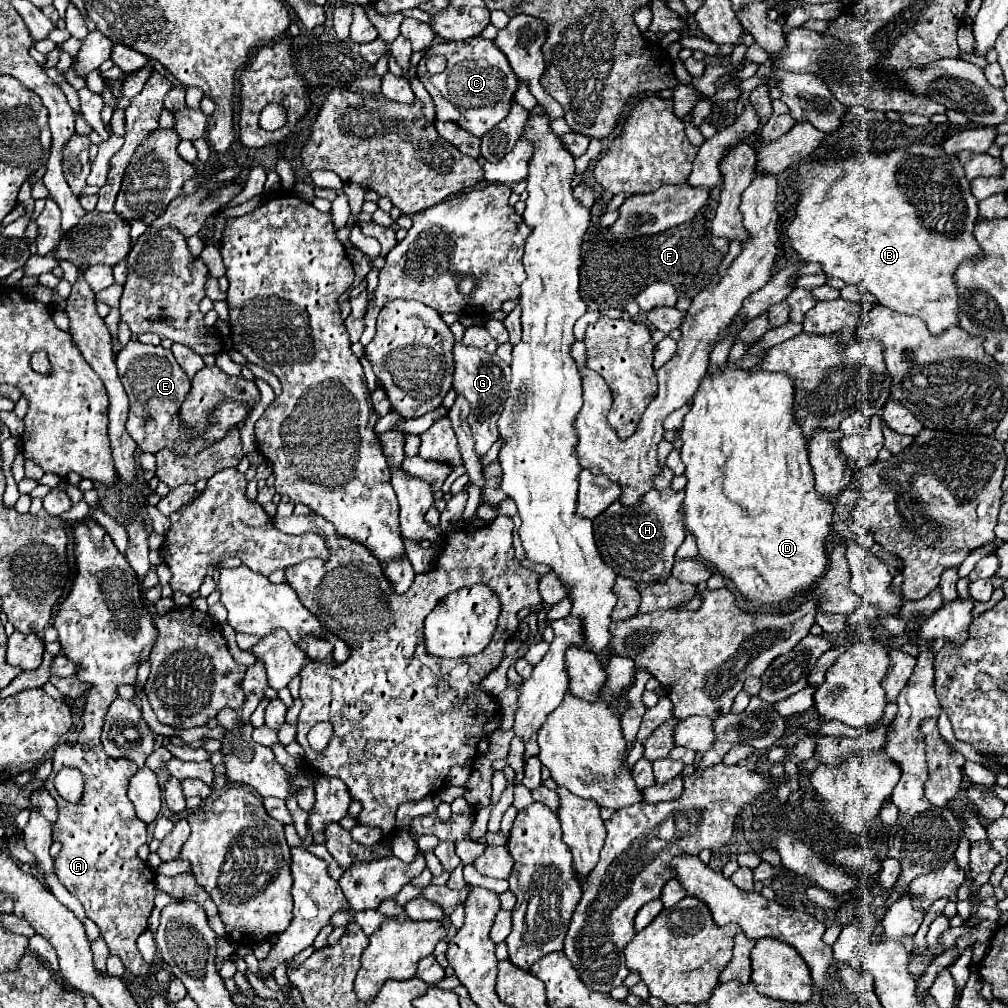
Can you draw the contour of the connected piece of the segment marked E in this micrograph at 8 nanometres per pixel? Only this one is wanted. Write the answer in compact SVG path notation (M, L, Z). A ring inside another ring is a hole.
M130 340L116 356L116 368L120 382L130 400L130 414L126 422L128 434L138 444L140 452L156 454L162 448L174 450L178 456L196 456L210 444L222 440L240 420L246 416L246 406L242 402L222 402L216 406L214 414L210 414L210 426L206 434L194 434L190 428L182 426L180 406L190 392L190 378L180 368L170 350L162 346L146 346L138 340Z

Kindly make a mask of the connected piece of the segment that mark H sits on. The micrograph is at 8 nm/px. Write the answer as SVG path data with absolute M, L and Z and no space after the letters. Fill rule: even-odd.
M650 490L638 506L610 504L594 524L594 538L604 562L618 574L634 582L660 582L670 576L674 554L686 536L682 514L684 490Z

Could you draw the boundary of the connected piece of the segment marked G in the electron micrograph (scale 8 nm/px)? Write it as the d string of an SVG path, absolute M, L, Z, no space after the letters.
M454 344L452 356L454 356L454 392L470 402L468 424L476 442L476 450L480 456L484 456L490 450L490 446L498 440L496 420L500 418L504 402L508 398L510 366L502 362L496 354L488 354L482 348L474 348L474 346Z

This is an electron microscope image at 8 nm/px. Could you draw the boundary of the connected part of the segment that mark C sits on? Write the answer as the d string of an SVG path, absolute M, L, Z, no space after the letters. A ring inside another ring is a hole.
M484 38L438 42L430 46L418 64L418 78L434 102L436 120L454 122L478 138L506 118L506 110L510 110L510 98L518 90L518 78L510 66L506 66L506 58L498 54L498 48L492 40ZM436 54L446 58L446 68L440 74L430 74L426 70L426 62Z

